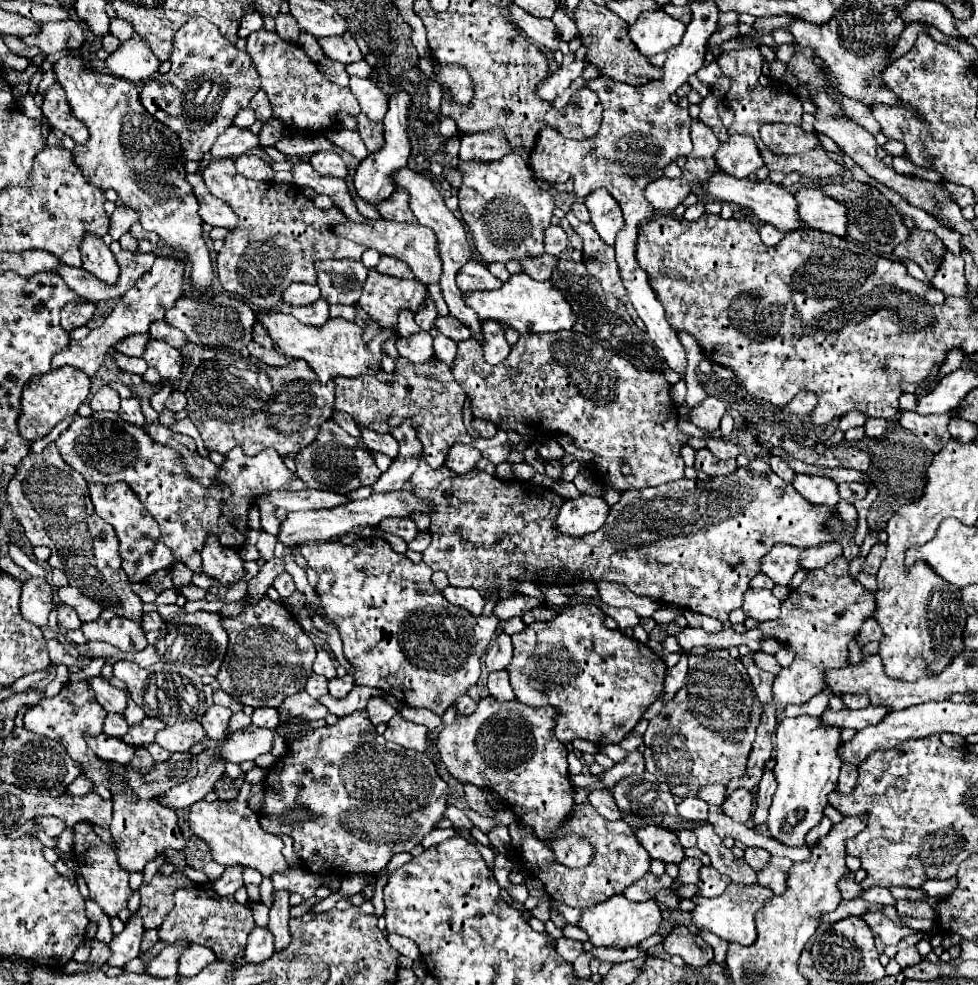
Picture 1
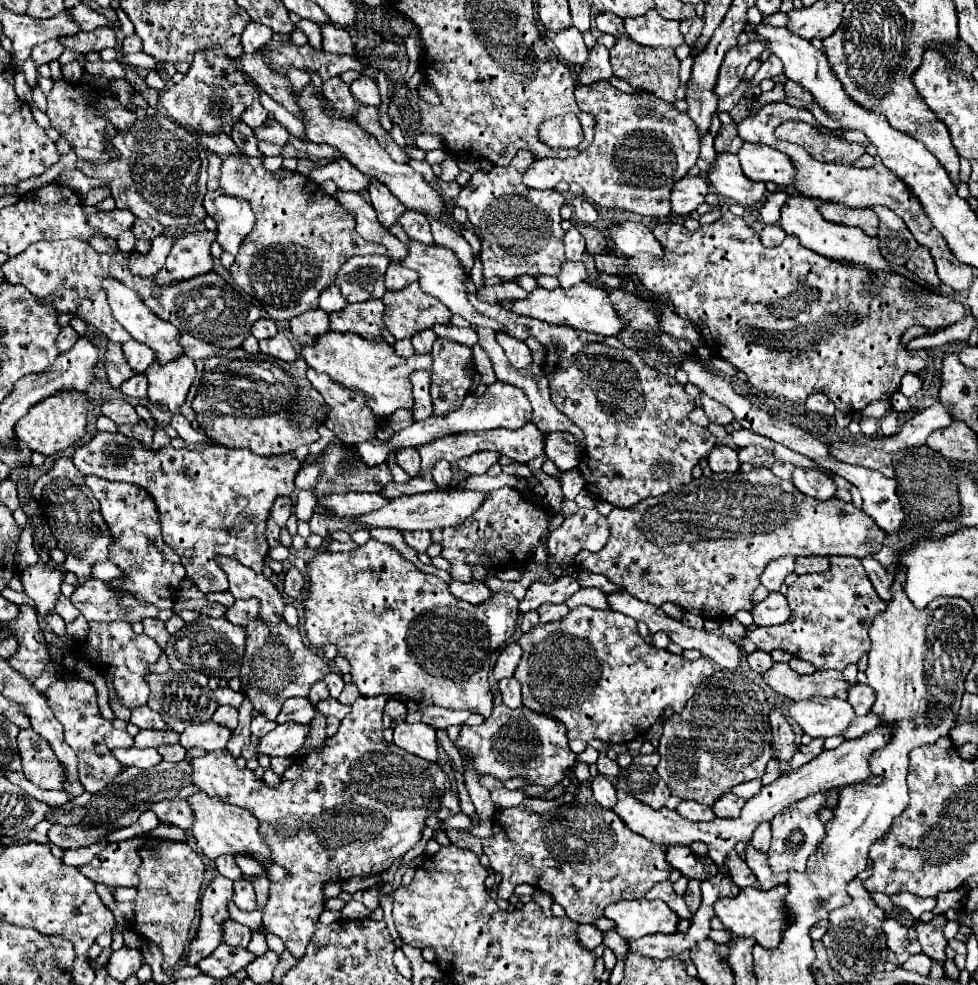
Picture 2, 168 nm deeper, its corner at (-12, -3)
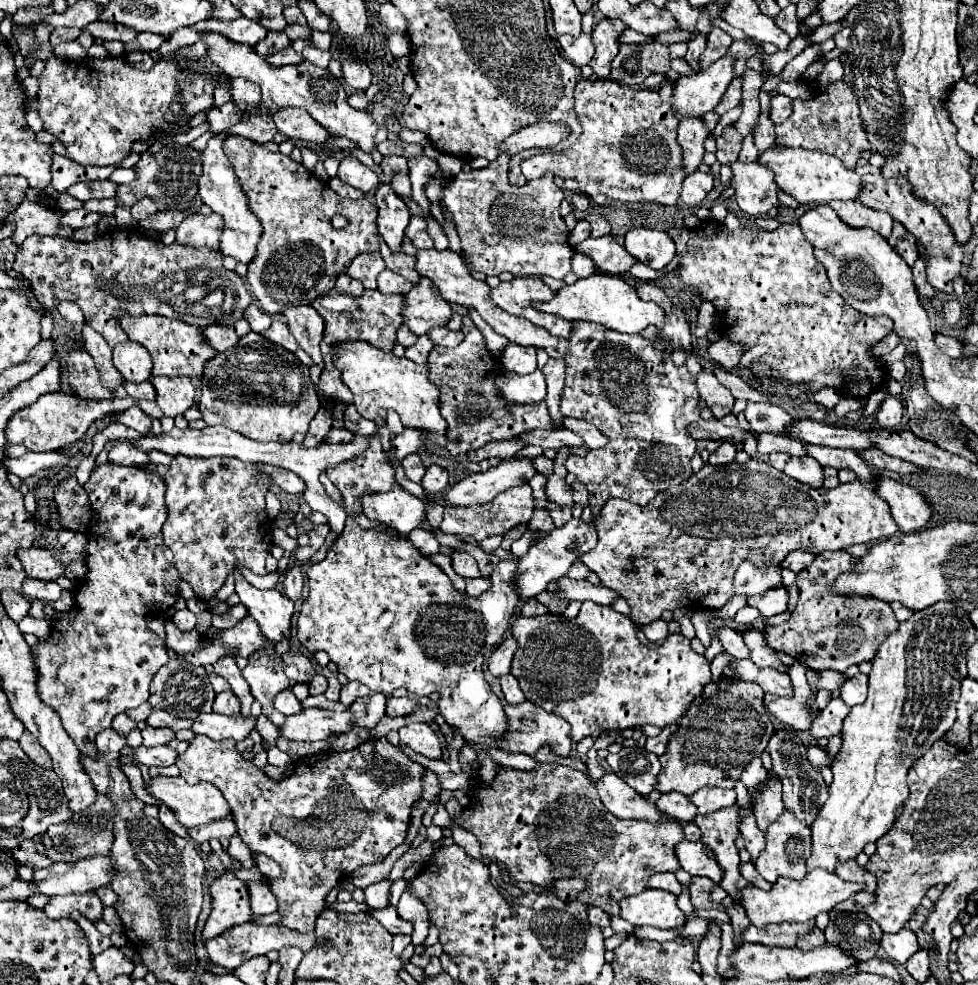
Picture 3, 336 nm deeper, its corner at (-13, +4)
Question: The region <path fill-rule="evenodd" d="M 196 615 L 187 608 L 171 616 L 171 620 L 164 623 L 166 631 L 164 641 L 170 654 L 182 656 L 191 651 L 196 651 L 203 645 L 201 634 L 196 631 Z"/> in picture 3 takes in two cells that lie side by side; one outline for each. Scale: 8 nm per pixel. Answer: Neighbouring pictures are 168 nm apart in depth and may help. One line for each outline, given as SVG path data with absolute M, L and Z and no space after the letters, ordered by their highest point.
M187 608L176 611L176 613L171 616L172 622L180 631L193 631L197 624L196 619L196 615L191 613Z
M166 620L164 623L164 631L166 631L164 641L170 654L182 656L191 651L196 651L203 645L201 634L196 631L180 631L172 620Z

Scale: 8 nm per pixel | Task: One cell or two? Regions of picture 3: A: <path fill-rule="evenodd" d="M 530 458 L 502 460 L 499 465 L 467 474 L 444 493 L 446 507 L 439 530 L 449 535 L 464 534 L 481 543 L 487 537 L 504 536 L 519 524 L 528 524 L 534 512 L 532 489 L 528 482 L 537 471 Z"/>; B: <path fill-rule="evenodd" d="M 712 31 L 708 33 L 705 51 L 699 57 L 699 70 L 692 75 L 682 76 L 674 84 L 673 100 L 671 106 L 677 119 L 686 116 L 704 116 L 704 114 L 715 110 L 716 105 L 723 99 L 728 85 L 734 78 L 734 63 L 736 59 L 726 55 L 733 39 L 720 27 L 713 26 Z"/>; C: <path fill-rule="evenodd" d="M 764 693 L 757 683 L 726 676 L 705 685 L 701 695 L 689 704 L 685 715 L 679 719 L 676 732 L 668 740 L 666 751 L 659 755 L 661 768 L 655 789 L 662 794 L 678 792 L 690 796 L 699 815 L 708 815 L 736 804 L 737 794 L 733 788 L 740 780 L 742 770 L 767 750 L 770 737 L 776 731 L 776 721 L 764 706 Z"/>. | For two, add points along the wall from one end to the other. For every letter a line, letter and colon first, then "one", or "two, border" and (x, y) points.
A: two, border (527, 483), (524, 482), (512, 486), (481, 504), (446, 506)
B: two, border (725, 55), (718, 58), (706, 69), (698, 71)
C: two, border (732, 788), (702, 787), (688, 795)

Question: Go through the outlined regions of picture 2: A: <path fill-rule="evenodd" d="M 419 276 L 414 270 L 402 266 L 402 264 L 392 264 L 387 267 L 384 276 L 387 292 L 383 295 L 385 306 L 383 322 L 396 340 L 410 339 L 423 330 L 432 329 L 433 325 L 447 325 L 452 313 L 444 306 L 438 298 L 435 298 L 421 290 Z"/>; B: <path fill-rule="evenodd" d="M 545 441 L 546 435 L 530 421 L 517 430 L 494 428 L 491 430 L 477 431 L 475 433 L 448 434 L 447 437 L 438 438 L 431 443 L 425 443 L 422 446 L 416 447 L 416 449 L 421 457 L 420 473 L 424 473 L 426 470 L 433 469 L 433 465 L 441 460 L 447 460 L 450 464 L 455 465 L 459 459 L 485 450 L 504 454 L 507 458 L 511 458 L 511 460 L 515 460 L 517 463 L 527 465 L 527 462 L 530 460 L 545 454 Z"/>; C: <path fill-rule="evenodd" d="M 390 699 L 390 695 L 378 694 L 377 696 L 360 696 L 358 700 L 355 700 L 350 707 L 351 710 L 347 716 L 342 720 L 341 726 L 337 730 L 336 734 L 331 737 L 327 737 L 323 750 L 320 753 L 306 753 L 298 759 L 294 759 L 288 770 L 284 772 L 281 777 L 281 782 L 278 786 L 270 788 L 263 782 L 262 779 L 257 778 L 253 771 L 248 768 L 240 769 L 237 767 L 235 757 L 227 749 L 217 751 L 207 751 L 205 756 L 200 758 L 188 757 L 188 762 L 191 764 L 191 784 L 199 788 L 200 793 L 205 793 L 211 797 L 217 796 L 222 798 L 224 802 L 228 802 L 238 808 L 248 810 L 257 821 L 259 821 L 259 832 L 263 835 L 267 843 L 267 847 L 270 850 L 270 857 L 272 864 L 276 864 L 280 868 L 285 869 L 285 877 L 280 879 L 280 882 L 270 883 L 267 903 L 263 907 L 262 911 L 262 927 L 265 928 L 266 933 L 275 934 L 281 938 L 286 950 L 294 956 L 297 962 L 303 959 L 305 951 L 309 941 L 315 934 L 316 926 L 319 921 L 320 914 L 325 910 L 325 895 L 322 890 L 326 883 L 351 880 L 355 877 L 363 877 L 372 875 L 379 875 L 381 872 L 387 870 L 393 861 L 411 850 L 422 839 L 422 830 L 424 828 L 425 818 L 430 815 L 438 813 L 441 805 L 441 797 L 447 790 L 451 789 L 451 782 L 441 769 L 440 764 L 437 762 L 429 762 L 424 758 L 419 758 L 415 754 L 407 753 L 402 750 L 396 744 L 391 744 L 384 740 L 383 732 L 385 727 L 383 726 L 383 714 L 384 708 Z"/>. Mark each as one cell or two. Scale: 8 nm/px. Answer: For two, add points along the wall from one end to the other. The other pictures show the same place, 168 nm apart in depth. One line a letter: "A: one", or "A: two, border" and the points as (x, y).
A: two, border (417, 281), (409, 283), (402, 289), (387, 291)
B: one
C: one

